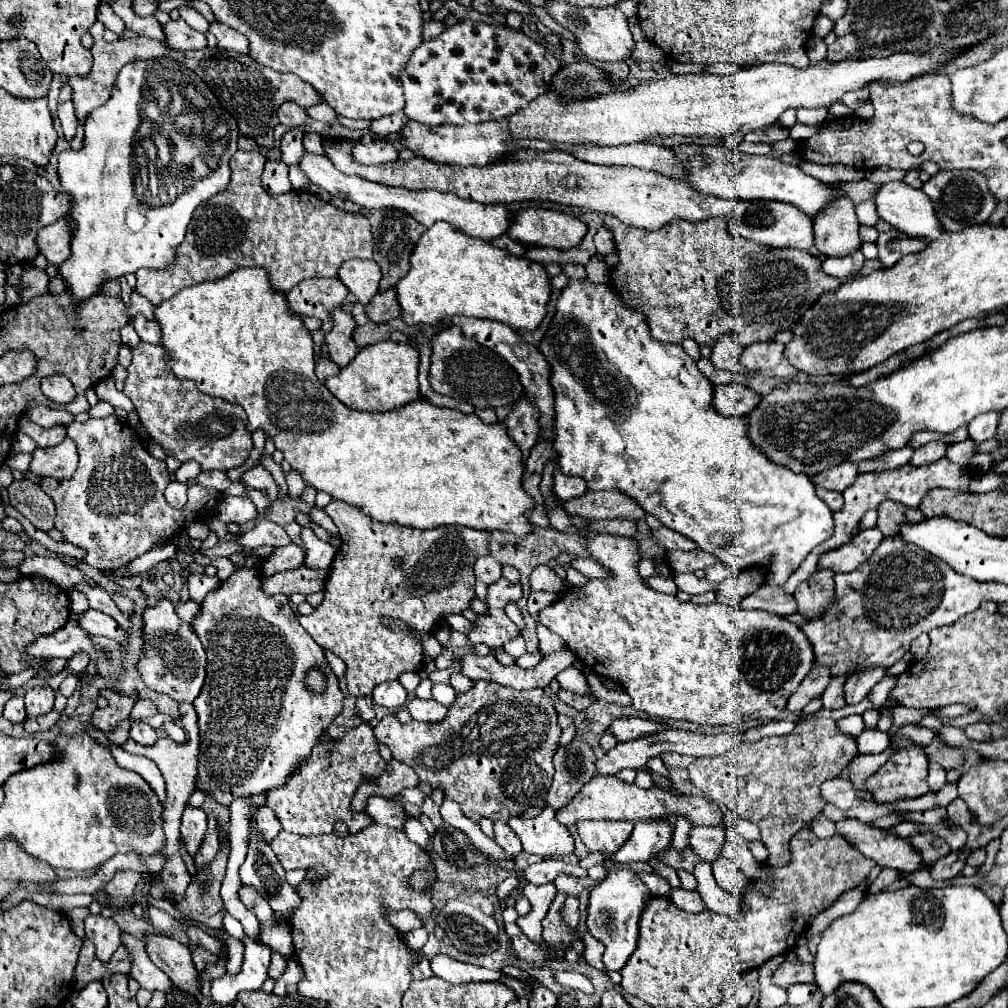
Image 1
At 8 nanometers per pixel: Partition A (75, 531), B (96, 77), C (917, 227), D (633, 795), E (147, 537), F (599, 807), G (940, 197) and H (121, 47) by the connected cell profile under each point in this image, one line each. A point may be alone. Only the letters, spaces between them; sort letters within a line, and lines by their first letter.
A E
B H
C
D F
G

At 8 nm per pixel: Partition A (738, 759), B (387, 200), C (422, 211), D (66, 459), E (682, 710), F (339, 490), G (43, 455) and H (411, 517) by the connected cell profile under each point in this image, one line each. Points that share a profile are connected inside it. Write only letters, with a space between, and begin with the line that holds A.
A
B C
D G
E
F H

